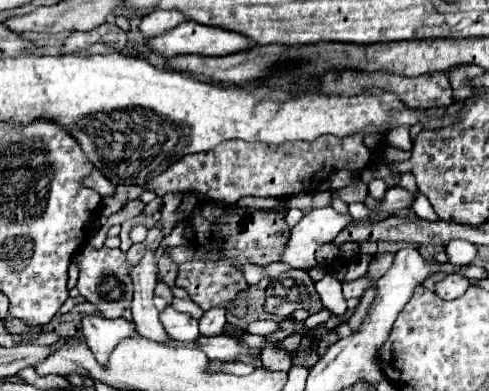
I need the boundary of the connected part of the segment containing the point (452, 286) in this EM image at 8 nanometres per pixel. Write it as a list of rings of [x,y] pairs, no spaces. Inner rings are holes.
[[[448,274],[436,284],[436,294],[442,300],[456,300],[468,290],[468,286],[470,286],[468,278],[460,276],[460,274]]]

